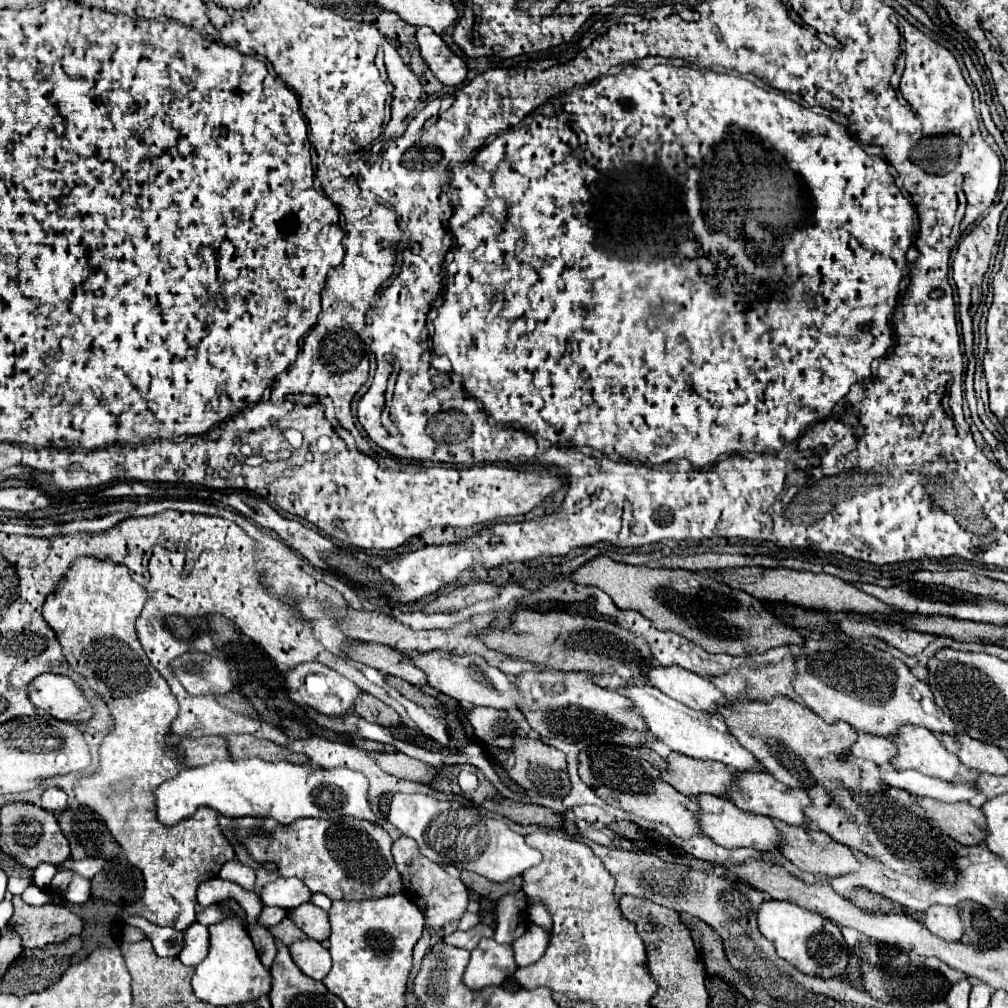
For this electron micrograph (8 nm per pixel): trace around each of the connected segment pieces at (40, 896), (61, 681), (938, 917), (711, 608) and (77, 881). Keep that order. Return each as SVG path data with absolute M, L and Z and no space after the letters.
M35 884L27 886L27 888L25 888L25 892L21 894L21 898L23 898L27 904L33 904L33 906L41 906L41 904L51 902L51 898L49 898L45 892L41 892Z
M41 674L27 686L29 700L35 708L57 720L85 722L91 718L91 706L69 676Z
M933 904L923 912L923 924L939 938L953 942L963 938L963 924L957 908Z
M599 554L571 572L571 582L601 588L613 598L617 608L637 610L647 620L651 620L657 630L671 630L689 640L697 640L697 644L701 644L707 652L729 652L733 656L741 656L755 648L759 652L765 652L783 644L801 646L803 636L775 620L775 616L765 610L765 606L757 598L715 580L699 580L703 584L693 590L689 586L681 586L685 574L689 572L621 564L605 554Z
M73 872L73 878L71 878L71 884L65 892L65 900L67 902L73 902L73 904L83 904L89 900L91 888L91 881L89 879L79 876L77 872Z

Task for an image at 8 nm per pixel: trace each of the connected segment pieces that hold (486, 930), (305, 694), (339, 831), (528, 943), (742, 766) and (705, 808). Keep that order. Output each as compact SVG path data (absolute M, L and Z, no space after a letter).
M477 924L471 930L465 930L465 932L463 930L455 930L453 934L445 936L443 940L447 944L451 944L451 946L459 946L459 948L465 948L465 950L471 952L473 948L477 948L481 938L491 938L491 936L493 936L493 930L487 924Z
M305 662L305 664L291 668L285 676L285 688L293 702L297 702L301 706L311 706L317 712L329 714L329 716L343 716L349 708L353 708L353 704L361 692L361 688L357 688L351 680L347 680L345 676L337 674L335 670L331 670L329 666L319 664L319 662Z
M233 818L233 838L243 844L249 856L259 862L277 864L281 878L295 876L311 892L325 892L331 900L365 900L399 894L401 878L393 868L391 836L377 824L357 818L317 820L301 818L287 826L269 818Z
M529 924L525 936L521 936L521 938L517 938L513 942L517 964L519 966L527 966L527 964L533 964L535 960L539 960L539 956L547 948L547 942L549 942L547 930L543 930L537 924Z
M627 684L619 690L623 696L627 696L635 710L645 718L645 728L647 732L657 738L659 742L667 744L671 750L681 752L685 756L693 756L699 760L719 760L725 766L731 766L735 770L765 770L761 768L761 764L753 758L751 752L747 752L737 738L733 738L733 734L725 728L725 722L721 720L719 714L707 714L707 712L699 712L693 708L687 708L685 704L665 696L663 692L659 692L657 688L653 688L651 684Z
M699 794L697 798L699 810L697 810L697 820L701 826L701 832L711 838L713 842L725 846L725 848L739 848L739 846L753 846L761 852L777 850L777 826L771 818L767 816L757 816L751 812L739 810L731 800L721 798L721 796L711 796L711 794Z

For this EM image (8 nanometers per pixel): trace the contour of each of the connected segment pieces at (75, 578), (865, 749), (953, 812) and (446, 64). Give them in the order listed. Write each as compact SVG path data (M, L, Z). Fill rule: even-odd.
M81 556L69 566L65 578L59 582L55 592L47 596L43 604L43 618L55 632L71 670L81 674L95 690L95 694L105 700L113 718L113 726L109 728L109 734L99 746L99 768L87 778L79 778L75 782L75 798L81 806L89 806L105 820L113 838L125 850L127 860L143 872L145 892L141 900L135 902L131 908L145 908L141 916L157 926L173 926L177 930L187 930L195 922L197 886L209 878L215 878L221 866L235 858L235 852L231 842L223 836L217 824L217 812L213 808L201 806L193 816L189 816L189 820L181 820L181 824L173 826L165 826L159 820L155 820L153 790L165 780L175 778L179 774L179 754L167 742L171 734L171 722L179 714L179 704L177 698L171 694L165 678L149 664L149 658L145 656L137 640L135 620L141 614L145 600L145 588L131 580L123 564L115 564L111 560L97 560L93 556ZM125 780L131 780L131 788L123 794L113 794L111 788Z
M859 732L855 744L851 746L851 752L857 756L857 758L865 758L865 760L873 760L877 766L889 762L897 748L893 744L891 738L883 738L883 736L875 736L875 734L865 734L865 732Z
M915 798L925 814L941 828L943 834L959 844L973 846L985 840L985 816L969 802L939 802L933 798Z
M417 28L417 40L421 54L433 74L445 84L445 86L459 86L467 78L467 62L457 56L439 34L435 34L431 28Z

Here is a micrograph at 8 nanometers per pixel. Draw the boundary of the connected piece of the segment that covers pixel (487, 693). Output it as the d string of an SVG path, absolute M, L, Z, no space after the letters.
M433 650L419 656L411 656L413 664L421 668L427 676L427 684L441 694L455 698L457 702L469 702L473 706L491 706L497 710L517 708L517 688L509 676L505 676L499 668L489 666L481 656L457 656L447 650Z

